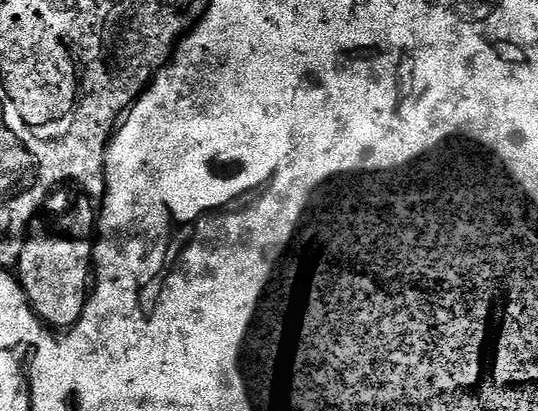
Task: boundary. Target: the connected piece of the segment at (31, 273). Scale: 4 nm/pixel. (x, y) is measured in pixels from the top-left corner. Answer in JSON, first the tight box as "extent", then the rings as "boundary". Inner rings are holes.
{"extent":[18,195,98,331],"boundary":[[[80,195],[53,225],[38,229],[24,238],[18,280],[32,304],[32,310],[45,325],[56,331],[71,329],[78,323],[84,304],[88,302],[90,278],[94,273],[92,250],[98,233],[97,206],[93,198]]]}

